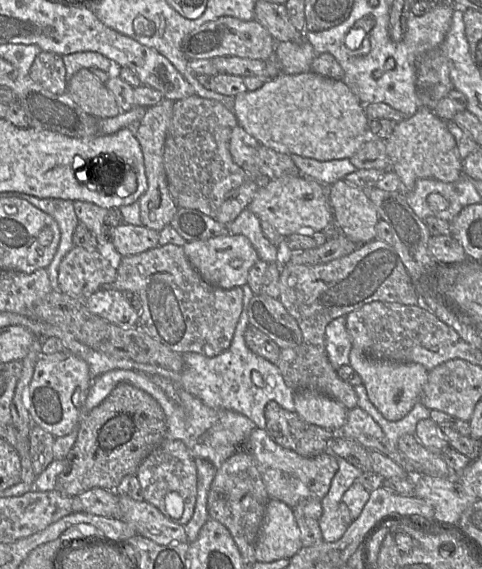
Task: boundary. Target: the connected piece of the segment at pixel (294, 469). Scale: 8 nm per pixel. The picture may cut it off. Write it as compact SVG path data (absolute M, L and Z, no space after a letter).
M255 428L249 435L245 450L253 455L270 499L282 501L291 508L307 498L322 500L339 468L336 456L330 451L315 457L303 457L278 445L266 430L259 428Z

